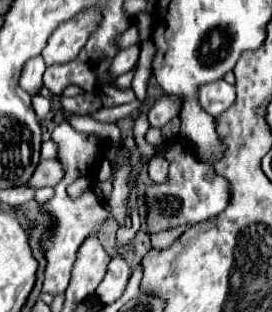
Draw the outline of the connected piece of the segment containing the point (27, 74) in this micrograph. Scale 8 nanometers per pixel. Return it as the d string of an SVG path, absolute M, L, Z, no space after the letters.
M34 57L34 59L26 61L26 65L22 67L22 73L20 73L20 85L22 85L22 89L26 89L26 93L30 93L30 95L40 93L44 69L46 67L44 67L42 57Z

